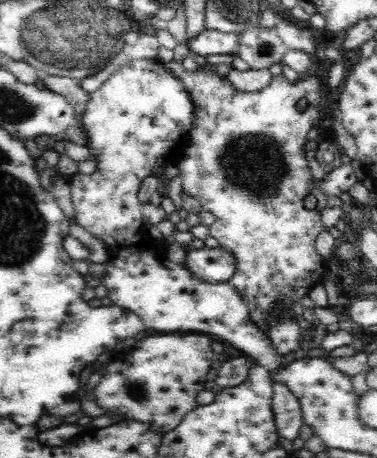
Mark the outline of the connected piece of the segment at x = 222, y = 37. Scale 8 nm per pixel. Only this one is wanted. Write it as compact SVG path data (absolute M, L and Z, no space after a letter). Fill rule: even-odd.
M202 28L193 38L187 41L187 47L190 53L197 58L206 58L208 55L218 55L218 53L236 55L237 37L238 34L236 33L222 33Z

